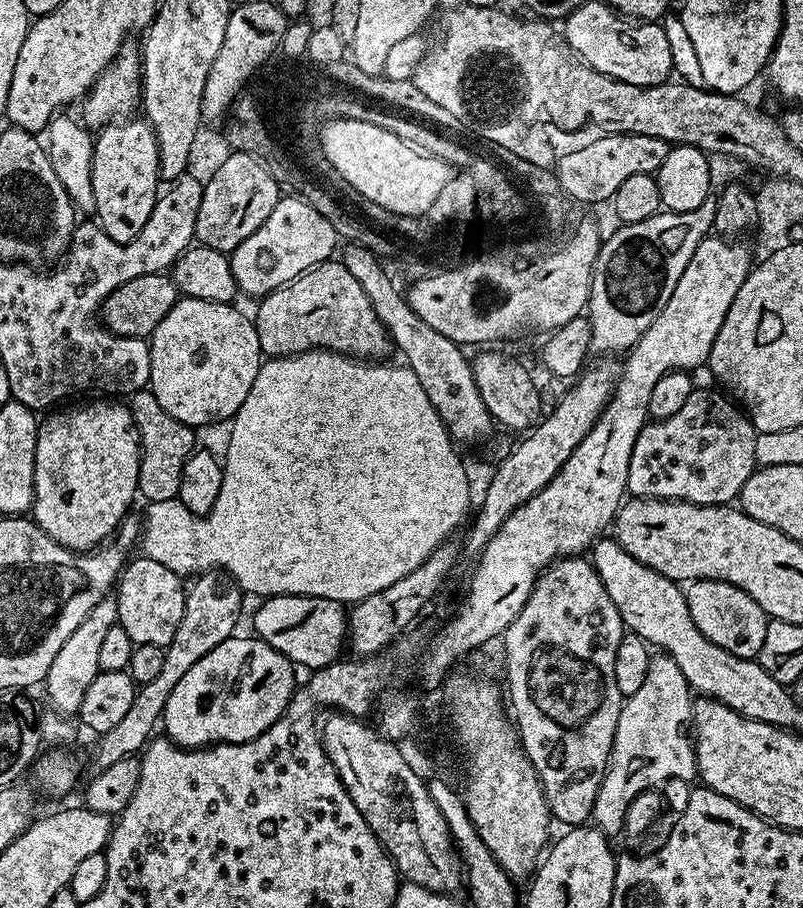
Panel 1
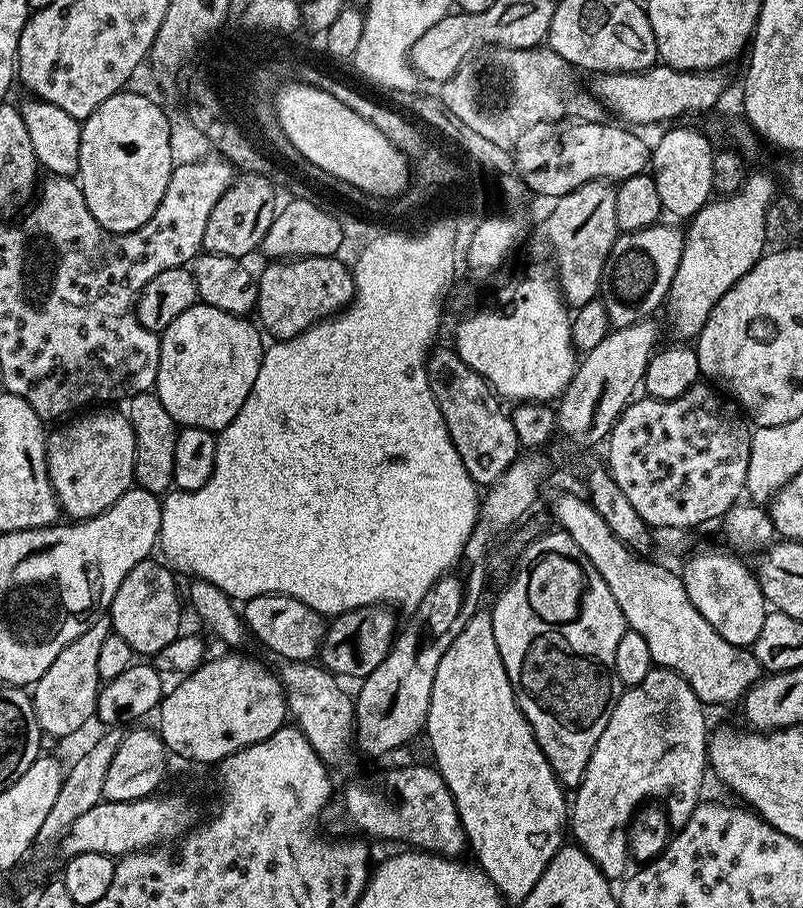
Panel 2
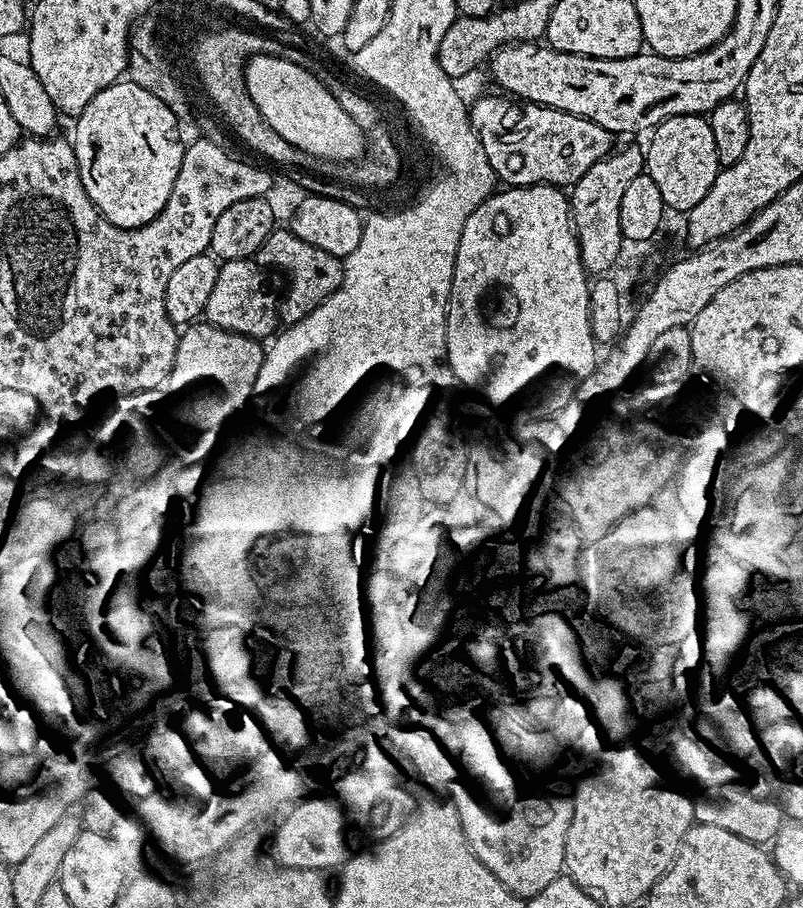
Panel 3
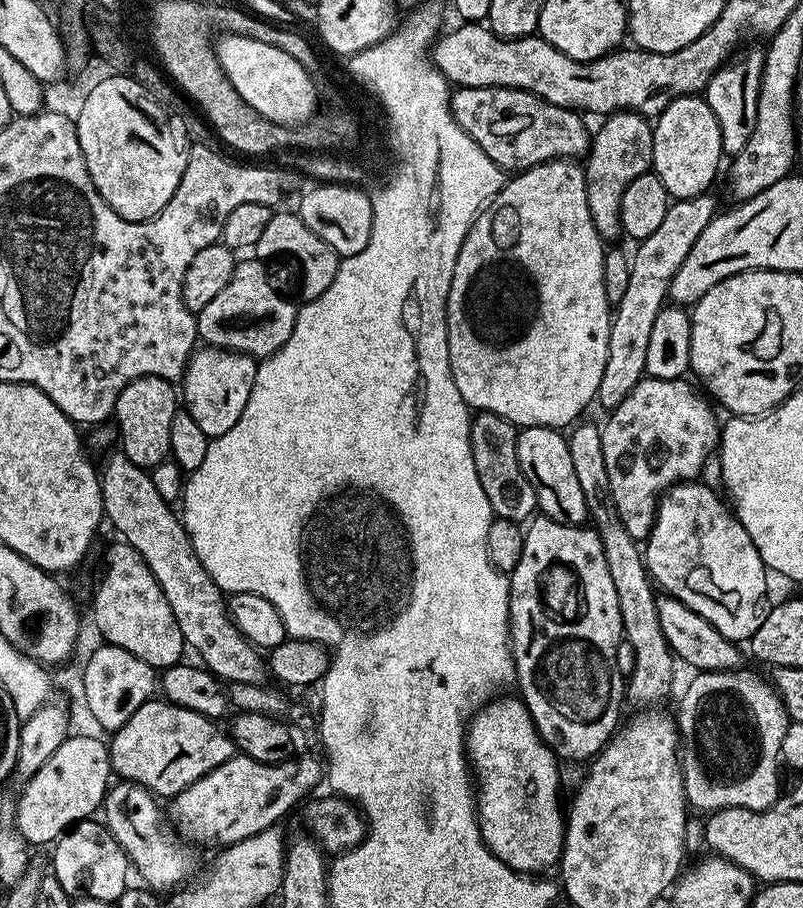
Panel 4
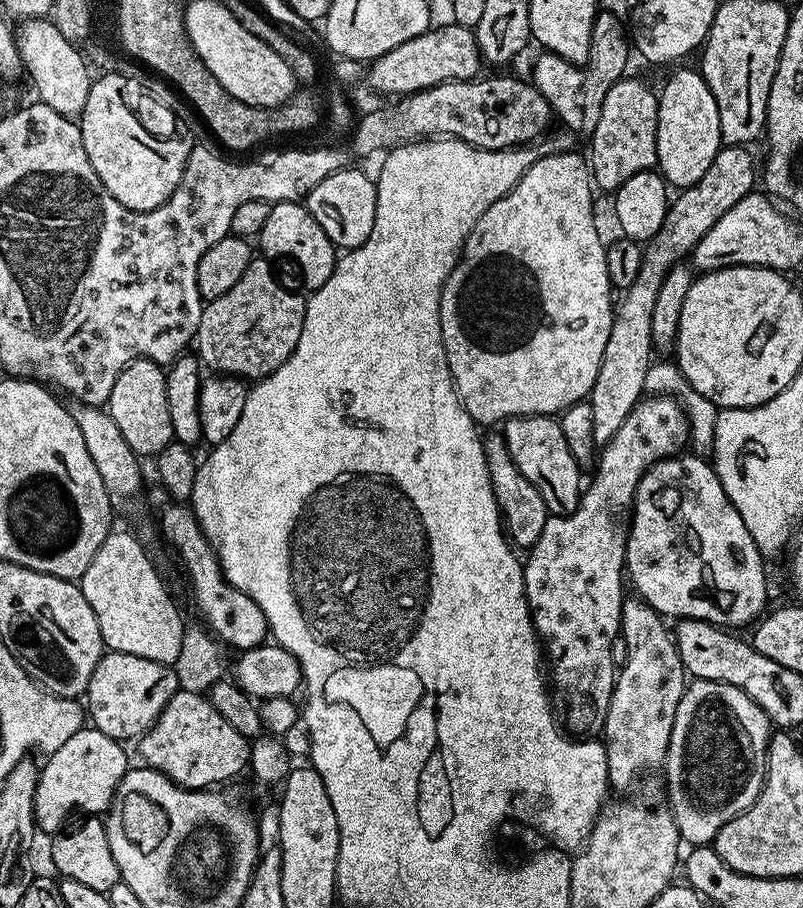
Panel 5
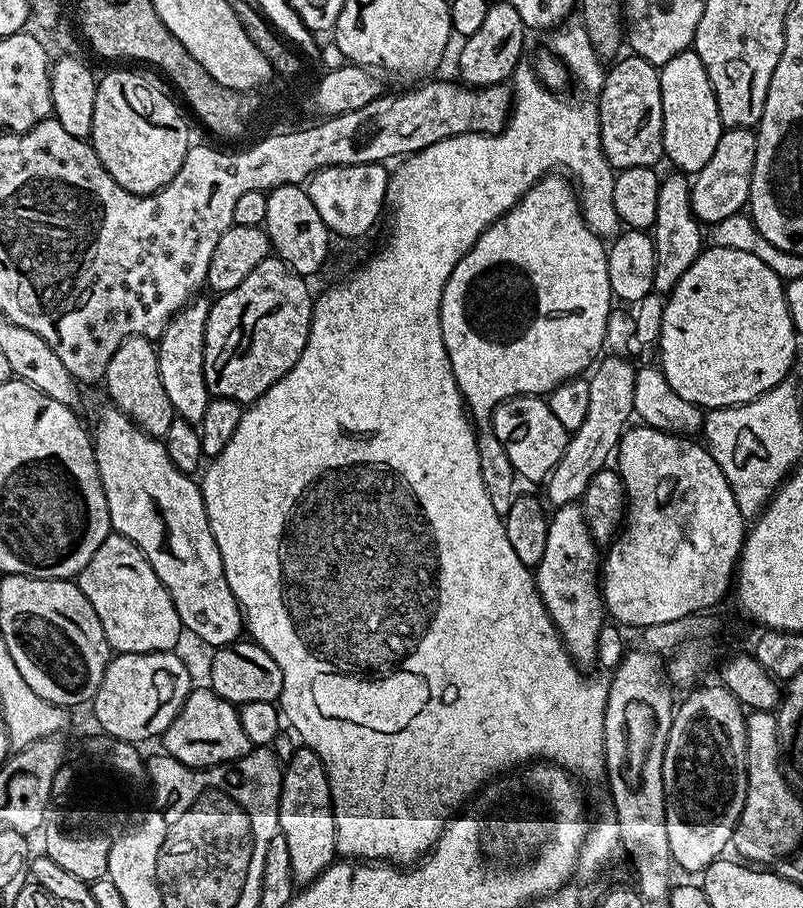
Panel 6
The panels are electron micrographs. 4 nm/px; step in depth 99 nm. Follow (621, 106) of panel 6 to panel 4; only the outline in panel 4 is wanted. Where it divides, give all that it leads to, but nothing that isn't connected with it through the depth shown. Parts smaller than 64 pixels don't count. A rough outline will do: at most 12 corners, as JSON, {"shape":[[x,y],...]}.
{"shape":[[614,112],[595,129],[584,177],[590,218],[621,235],[622,194],[652,167],[653,125]]}

